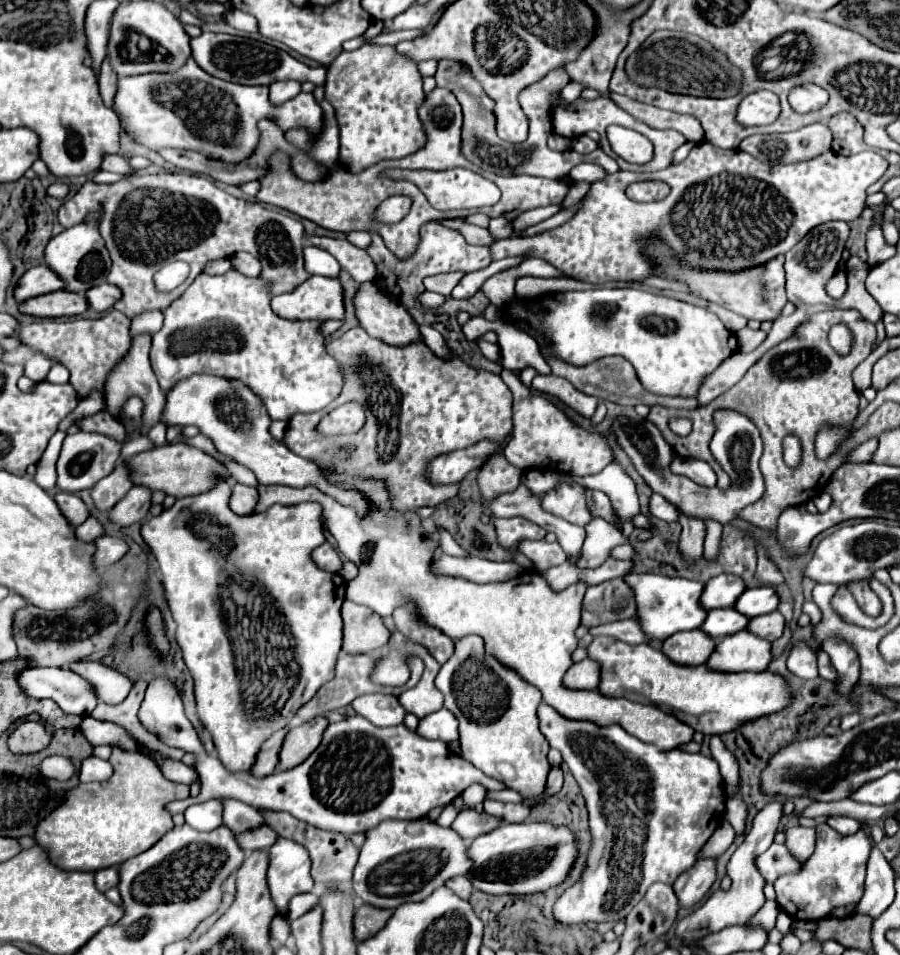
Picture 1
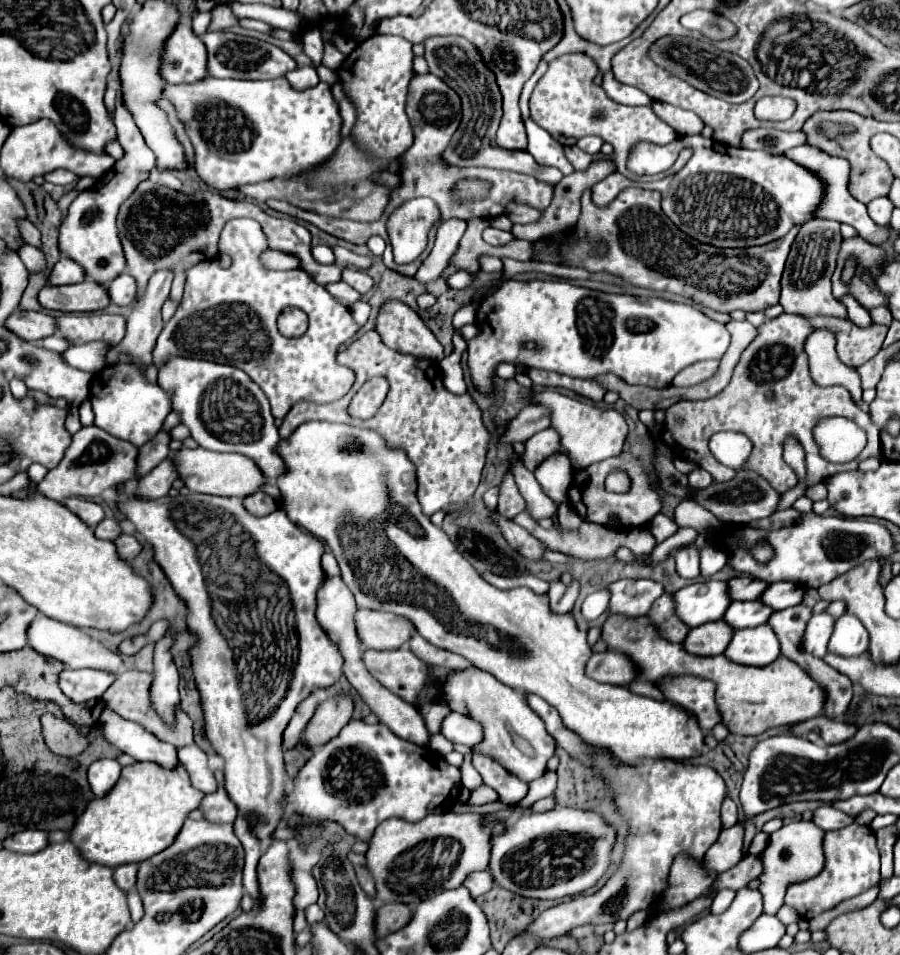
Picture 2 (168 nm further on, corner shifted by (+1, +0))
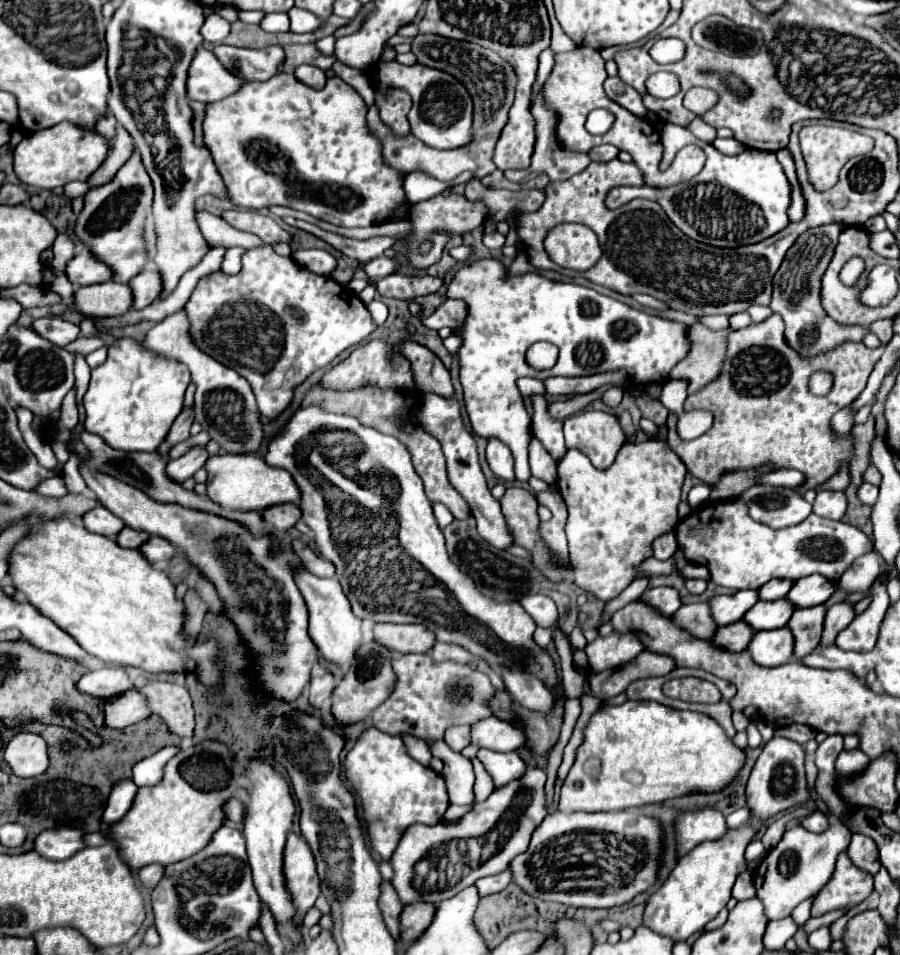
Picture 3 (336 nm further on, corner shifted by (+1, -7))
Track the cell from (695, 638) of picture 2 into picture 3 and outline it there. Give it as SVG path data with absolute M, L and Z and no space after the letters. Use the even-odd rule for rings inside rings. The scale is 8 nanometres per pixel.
M744 620L740 622L734 622L734 624L728 624L728 626L720 626L718 634L712 638L712 642L716 642L718 646L724 646L726 650L732 650L732 652L740 652L740 650L746 650L750 640L752 640L752 626Z

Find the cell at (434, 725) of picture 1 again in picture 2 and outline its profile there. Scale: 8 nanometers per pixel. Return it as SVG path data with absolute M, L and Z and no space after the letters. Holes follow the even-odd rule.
M454 711L442 719L440 733L452 743L462 743L468 747L480 743L480 739L482 739L480 725L474 723L472 719L468 719L466 715L460 715Z

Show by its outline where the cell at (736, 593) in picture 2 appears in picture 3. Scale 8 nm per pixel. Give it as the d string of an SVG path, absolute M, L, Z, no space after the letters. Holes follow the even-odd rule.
M770 580L768 584L764 584L760 588L760 600L778 600L778 598L784 598L788 594L788 590L792 588L794 580Z

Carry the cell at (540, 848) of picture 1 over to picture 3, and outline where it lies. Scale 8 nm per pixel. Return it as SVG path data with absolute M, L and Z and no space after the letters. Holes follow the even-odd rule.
M634 810L626 812L572 812L572 814L548 814L544 822L534 830L528 850L516 856L510 864L514 882L520 888L540 900L552 900L572 906L590 906L590 908L612 908L630 904L638 894L650 890L660 872L662 856L662 828L660 822L648 816L642 816Z

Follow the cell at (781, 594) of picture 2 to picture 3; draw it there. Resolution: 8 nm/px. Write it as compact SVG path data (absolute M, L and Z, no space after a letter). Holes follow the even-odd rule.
M812 574L796 580L792 590L788 592L788 600L792 600L798 608L810 608L824 604L838 590L838 580L826 578L822 574Z

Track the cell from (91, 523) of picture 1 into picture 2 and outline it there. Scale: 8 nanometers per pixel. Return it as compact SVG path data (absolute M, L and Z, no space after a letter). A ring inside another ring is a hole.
M102 519L102 521L94 527L94 535L96 535L98 539L114 541L120 533L122 533L122 529L120 529L118 521L114 521L114 519Z

